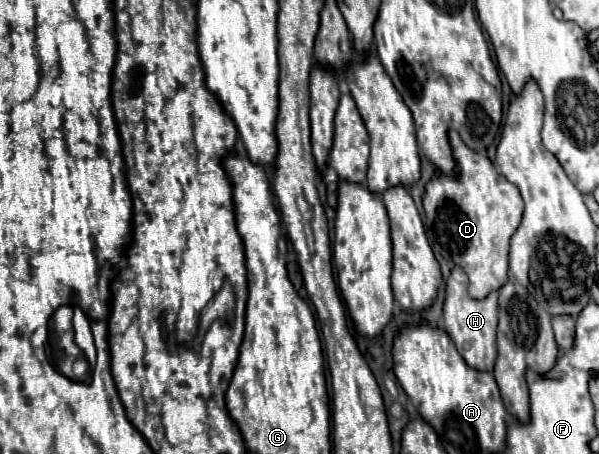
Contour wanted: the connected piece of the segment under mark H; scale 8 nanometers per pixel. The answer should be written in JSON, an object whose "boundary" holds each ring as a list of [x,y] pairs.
{"boundary":[[[454,266],[446,282],[444,302],[444,326],[466,364],[480,372],[492,372],[496,364],[496,326],[498,326],[498,292],[492,292],[484,300],[474,300],[468,294],[468,276]]]}

